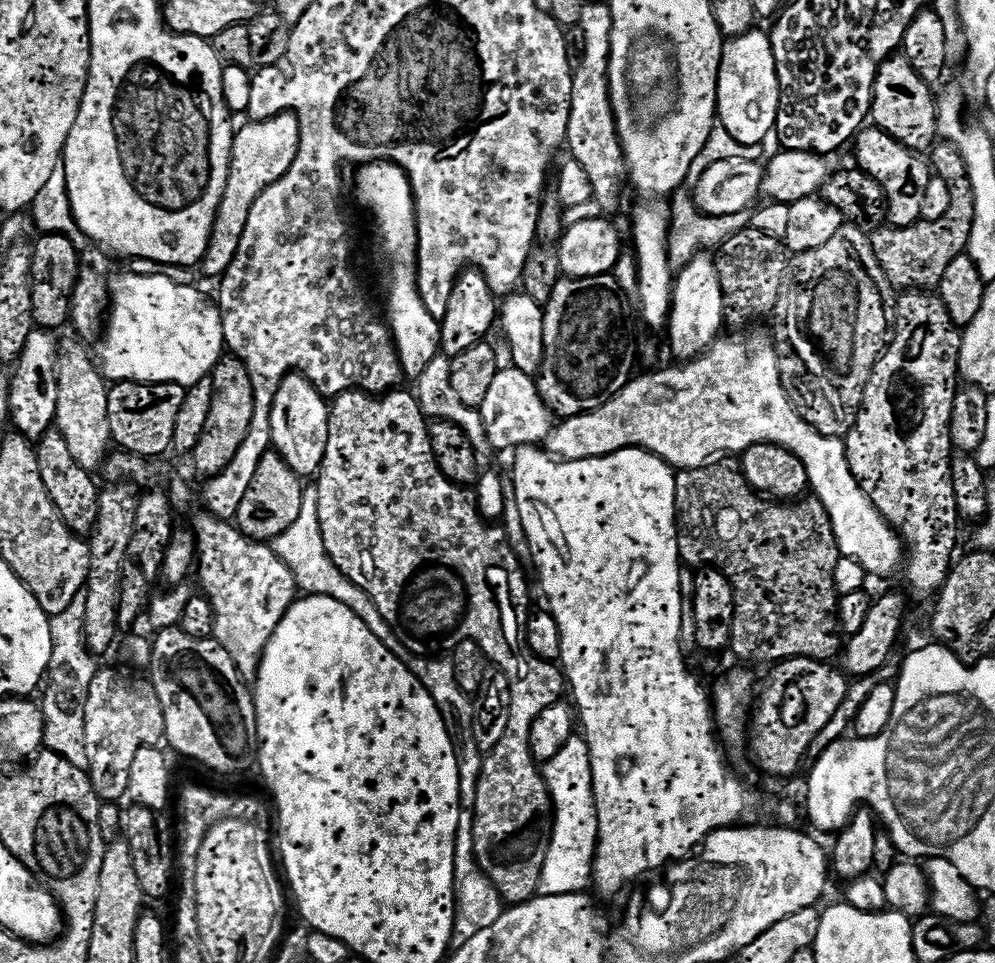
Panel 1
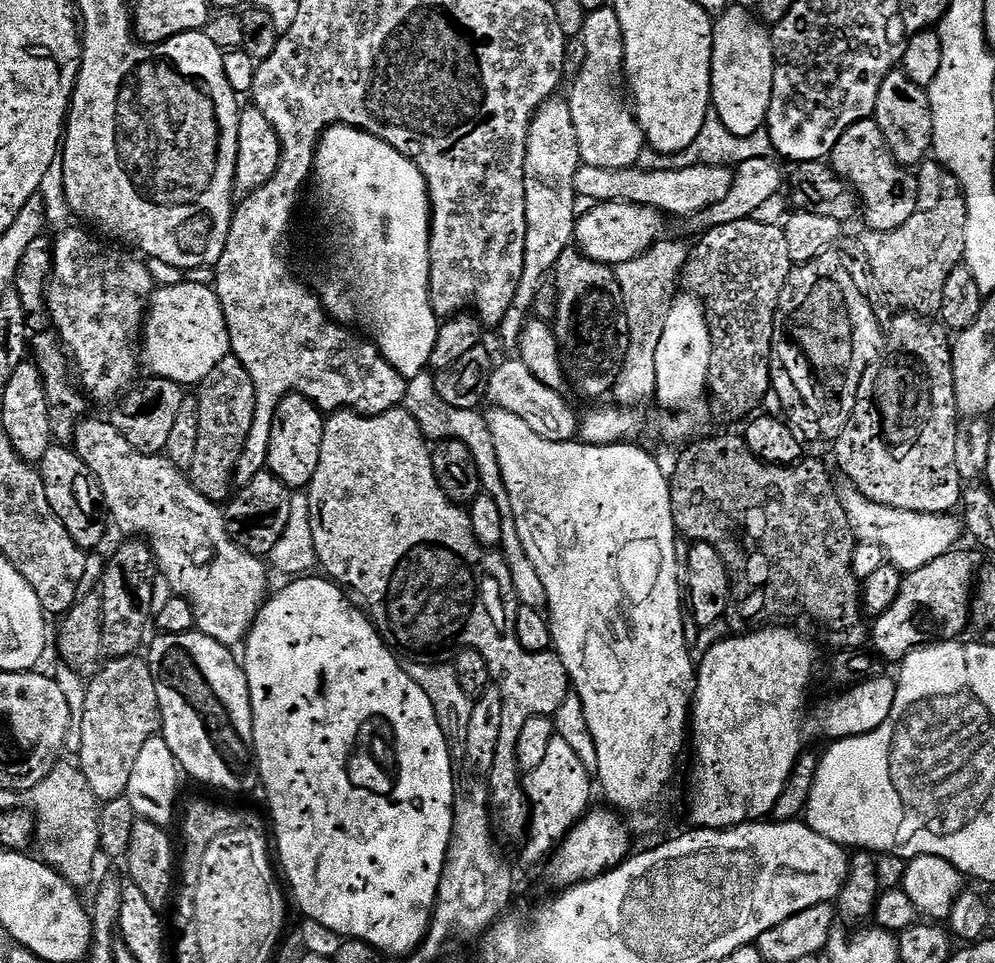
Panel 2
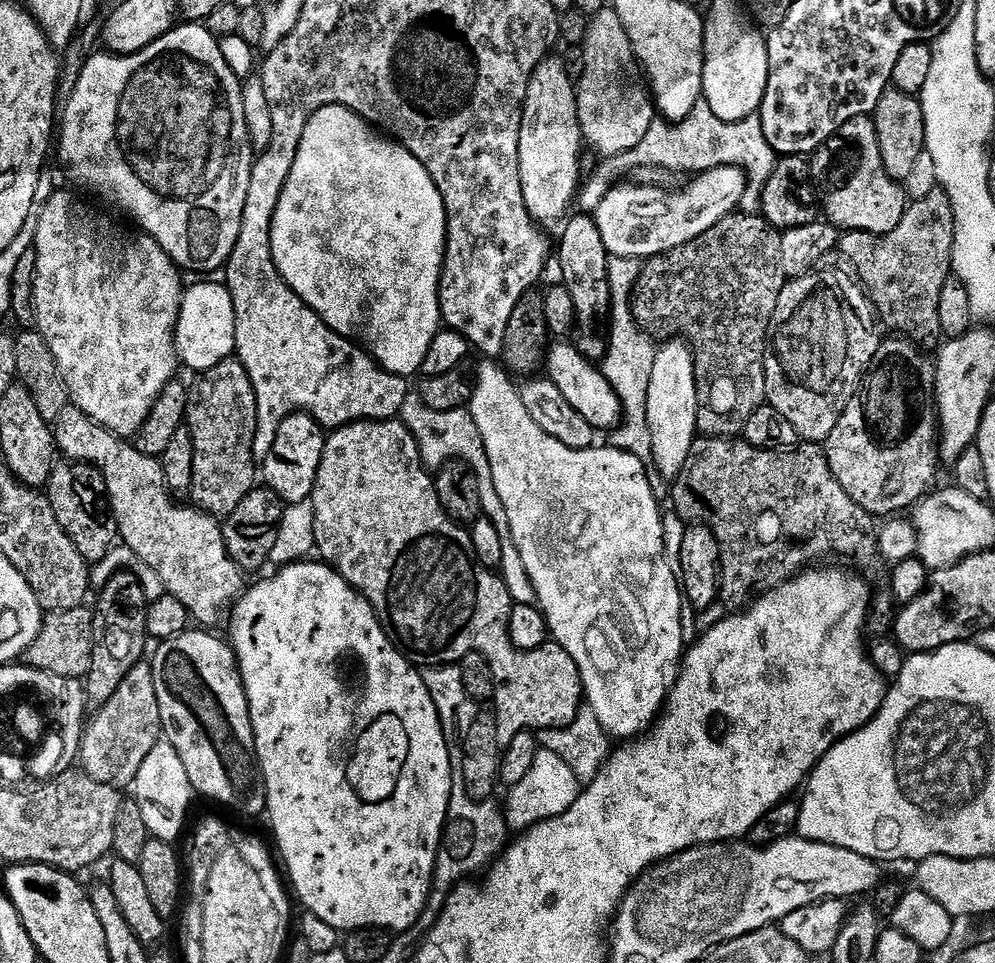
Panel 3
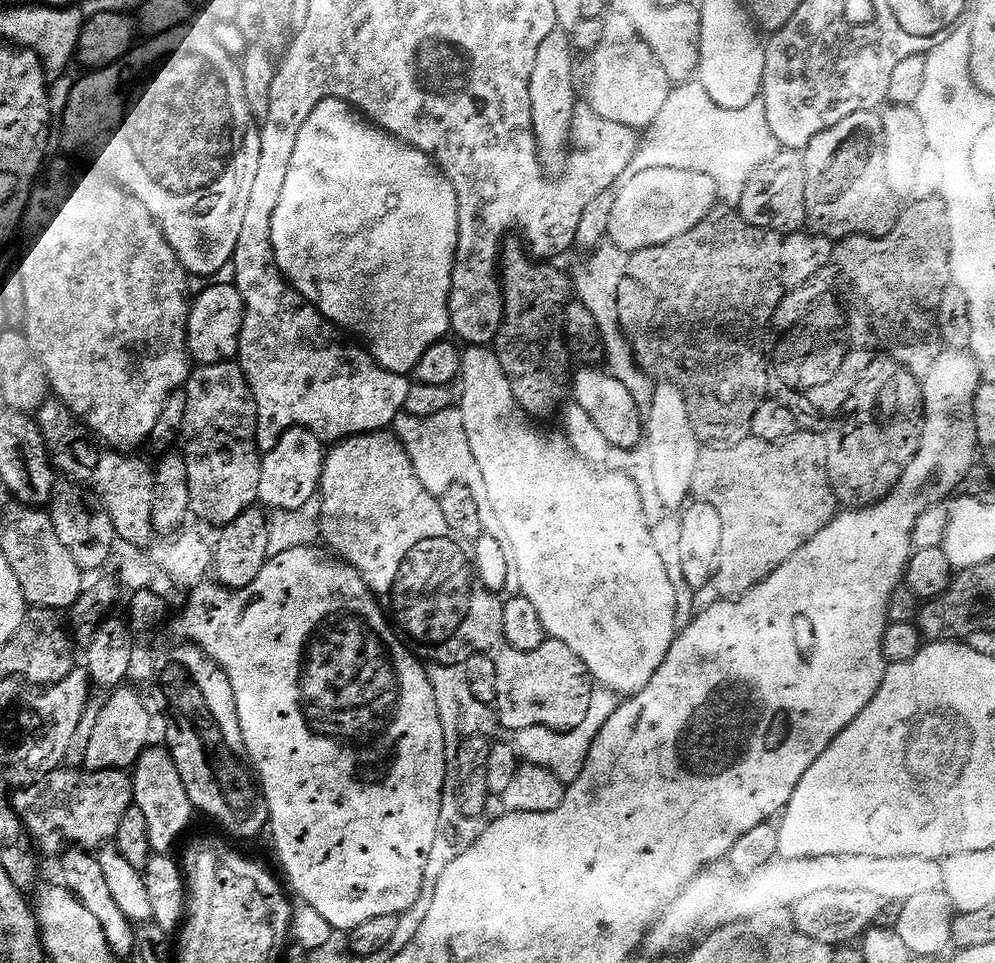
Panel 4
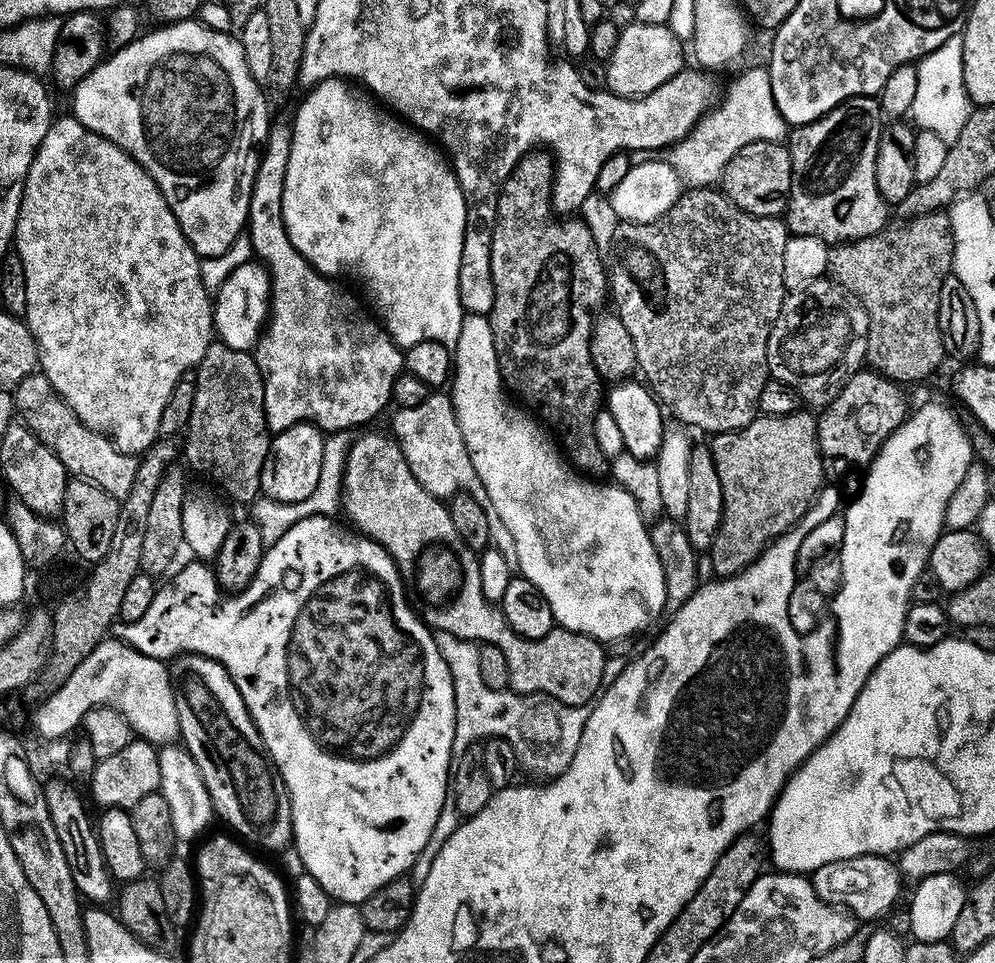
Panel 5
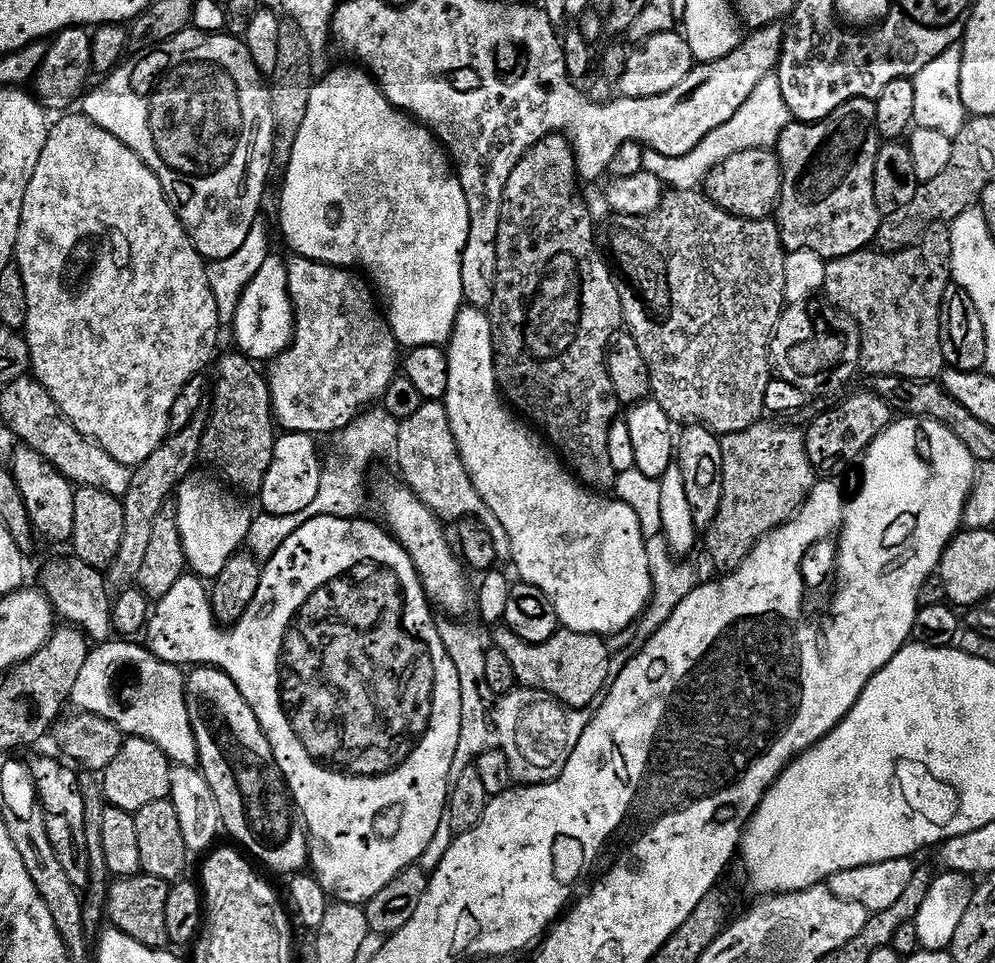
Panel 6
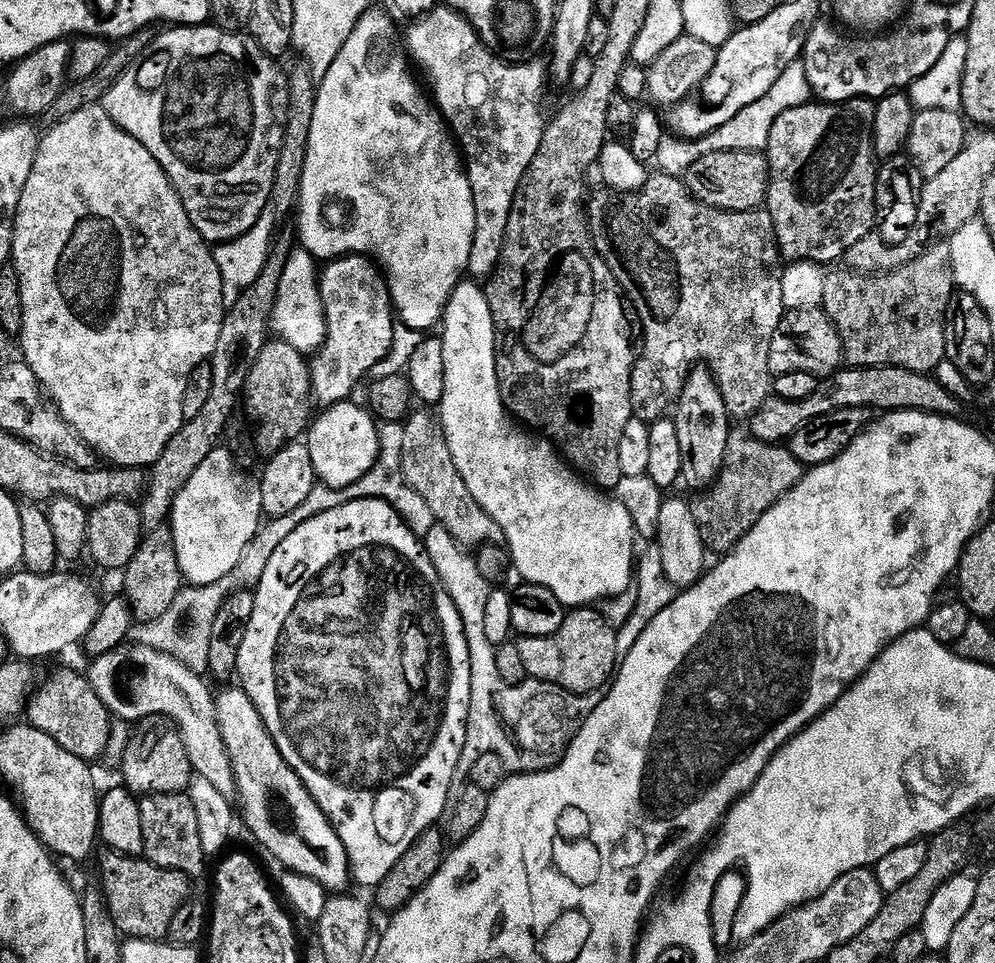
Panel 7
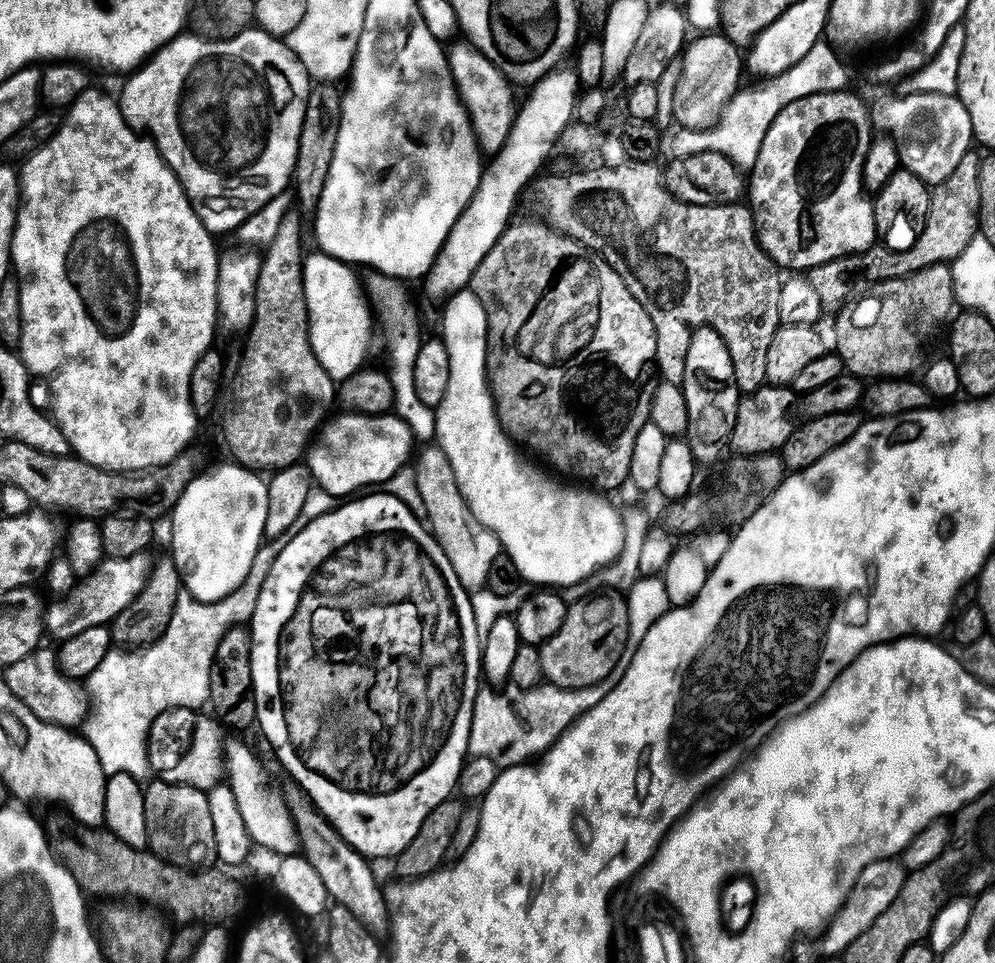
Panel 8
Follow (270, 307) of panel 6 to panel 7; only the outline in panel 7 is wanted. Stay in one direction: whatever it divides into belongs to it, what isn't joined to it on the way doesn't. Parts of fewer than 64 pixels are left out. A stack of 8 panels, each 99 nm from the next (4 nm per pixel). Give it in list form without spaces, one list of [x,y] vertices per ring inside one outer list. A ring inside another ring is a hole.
[[[297,246],[292,249],[286,262],[286,270],[280,283],[280,297],[272,312],[271,331],[285,344],[305,354],[315,354],[322,348],[327,338],[327,318],[324,316],[323,300],[320,297],[318,260],[307,248]]]

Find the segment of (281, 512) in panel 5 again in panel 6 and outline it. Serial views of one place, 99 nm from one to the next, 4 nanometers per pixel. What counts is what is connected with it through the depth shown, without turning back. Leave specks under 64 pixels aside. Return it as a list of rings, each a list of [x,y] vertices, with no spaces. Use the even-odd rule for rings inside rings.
[[[372,406],[365,409],[345,429],[337,433],[337,446],[348,448],[350,454],[348,462],[342,464],[338,457],[334,456],[321,467],[318,495],[298,514],[270,515],[265,512],[257,513],[248,531],[246,541],[247,549],[261,562],[267,562],[286,542],[290,534],[301,528],[306,522],[320,516],[346,517],[355,519],[366,506],[366,488],[364,476],[360,469],[368,467],[372,461],[378,458],[391,459],[398,448],[398,436],[400,434],[400,421],[393,417],[382,406]]]

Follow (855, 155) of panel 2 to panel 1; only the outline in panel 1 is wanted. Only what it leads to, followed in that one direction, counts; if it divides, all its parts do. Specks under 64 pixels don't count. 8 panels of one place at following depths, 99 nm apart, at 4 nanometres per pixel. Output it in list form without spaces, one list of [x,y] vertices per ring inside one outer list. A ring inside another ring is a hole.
[[[875,126],[860,128],[854,137],[855,144],[855,167],[869,175],[881,187],[887,223],[898,228],[915,224],[921,219],[921,199],[926,191],[926,185],[934,175],[929,161],[919,151],[912,151]]]

